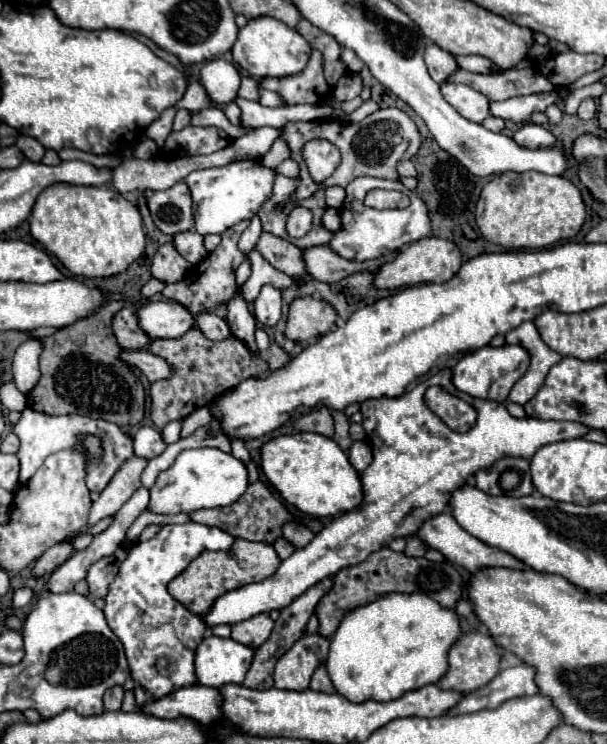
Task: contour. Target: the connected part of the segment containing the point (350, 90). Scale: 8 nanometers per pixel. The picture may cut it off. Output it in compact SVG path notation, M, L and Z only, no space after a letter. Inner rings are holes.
M347 73L347 77L343 77L343 81L339 81L339 85L333 89L333 95L337 101L347 101L353 99L361 93L363 85L357 73Z

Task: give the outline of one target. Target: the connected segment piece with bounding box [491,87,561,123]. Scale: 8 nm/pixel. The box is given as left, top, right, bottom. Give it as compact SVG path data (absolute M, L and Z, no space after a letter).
M557 87L553 91L547 91L547 93L511 97L507 101L491 103L491 115L501 117L501 119L509 119L513 123L527 123L533 113L545 111L549 105L557 103L559 99L561 97L559 97L559 89Z

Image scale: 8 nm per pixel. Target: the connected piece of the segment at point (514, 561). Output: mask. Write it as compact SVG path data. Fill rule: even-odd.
M451 511L447 513L441 513L439 517L433 517L429 521L425 521L423 529L419 529L417 537L421 537L429 547L441 551L449 561L461 565L463 569L467 569L469 573L477 573L481 569L487 569L487 567L507 567L507 569L525 569L525 563L519 561L517 557L513 557L511 553L507 551L501 551L497 547L491 547L483 541L479 541L477 537L473 537L471 533L467 533L453 517Z

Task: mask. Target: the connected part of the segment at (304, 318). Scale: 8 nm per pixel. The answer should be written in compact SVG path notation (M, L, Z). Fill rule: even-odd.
M297 297L289 305L289 317L285 337L291 341L307 341L311 337L325 335L337 319L333 305L315 297Z

